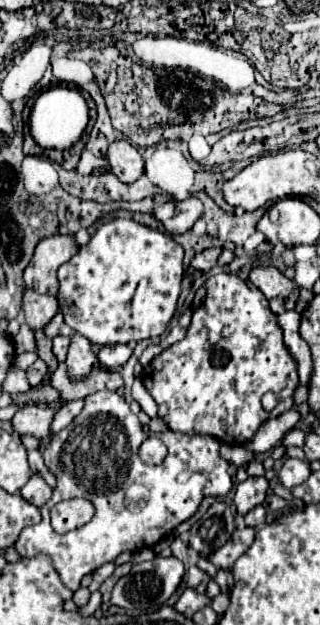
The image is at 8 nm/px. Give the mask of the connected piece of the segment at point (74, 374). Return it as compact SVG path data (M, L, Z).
M71 335L71 345L65 363L69 367L71 379L83 379L93 369L93 363L97 363L97 355L91 351L91 343L83 335Z

